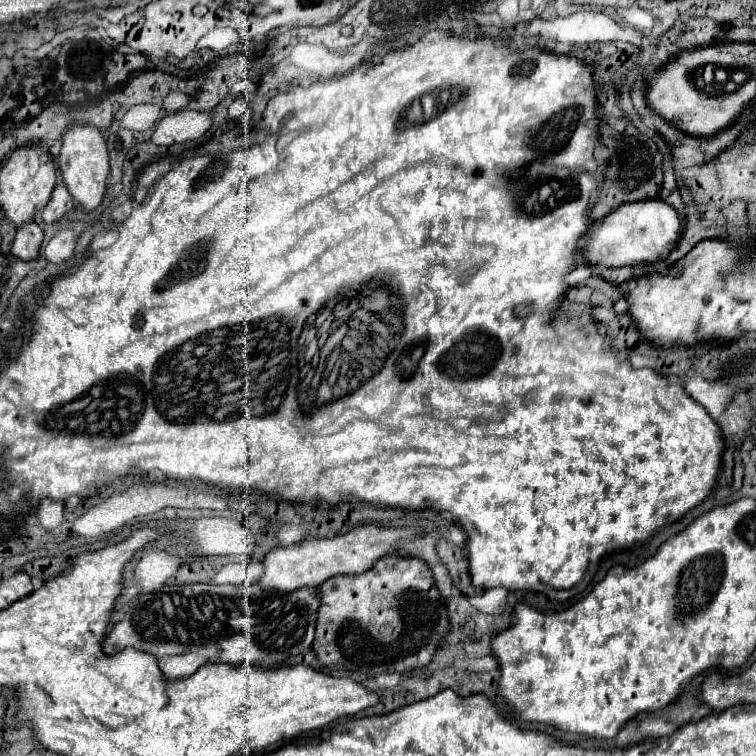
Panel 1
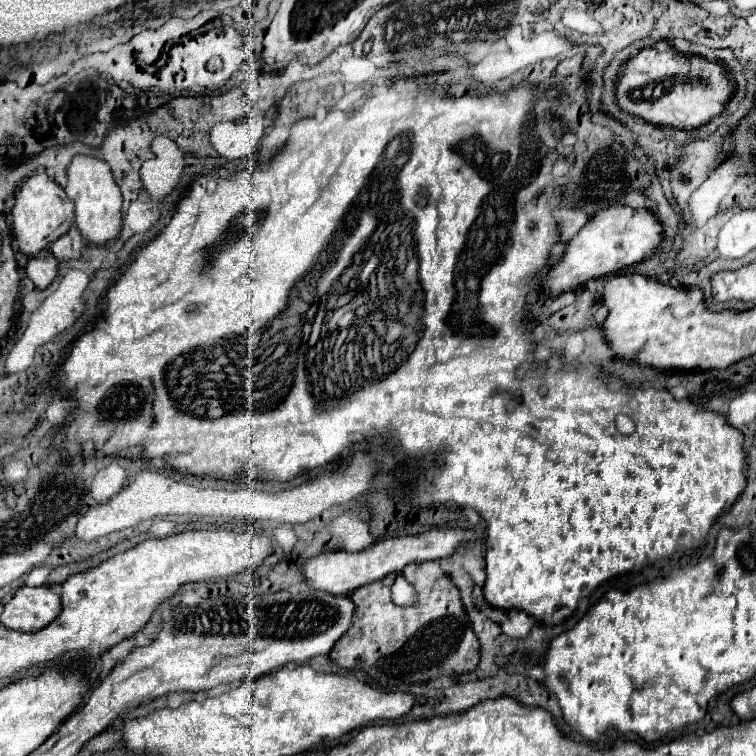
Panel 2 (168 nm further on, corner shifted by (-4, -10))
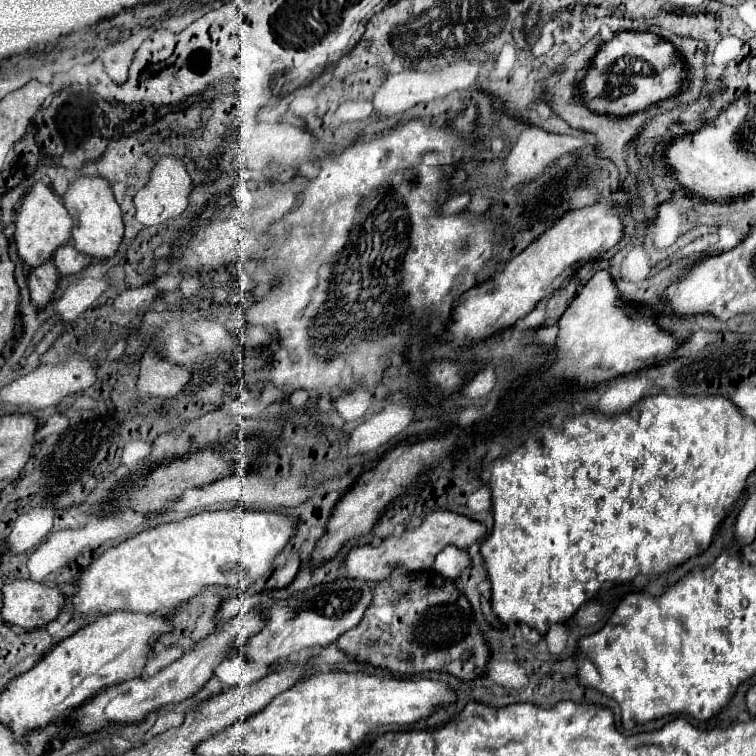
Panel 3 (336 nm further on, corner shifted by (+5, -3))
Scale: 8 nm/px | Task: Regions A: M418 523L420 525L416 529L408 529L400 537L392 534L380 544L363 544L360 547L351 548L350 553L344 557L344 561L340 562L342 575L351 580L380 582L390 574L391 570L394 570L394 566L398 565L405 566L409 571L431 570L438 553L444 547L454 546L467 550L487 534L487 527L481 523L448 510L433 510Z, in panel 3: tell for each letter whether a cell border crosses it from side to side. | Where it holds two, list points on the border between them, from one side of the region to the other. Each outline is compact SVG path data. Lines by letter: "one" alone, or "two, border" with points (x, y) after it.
A: one

